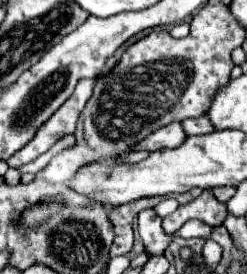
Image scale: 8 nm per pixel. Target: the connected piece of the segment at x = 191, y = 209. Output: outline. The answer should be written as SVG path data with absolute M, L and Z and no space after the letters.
M204 189L202 195L194 201L190 201L188 205L178 207L172 215L168 215L162 223L166 233L172 233L176 229L180 229L188 219L200 219L208 225L222 225L226 219L226 203L220 203L214 195L212 189Z

